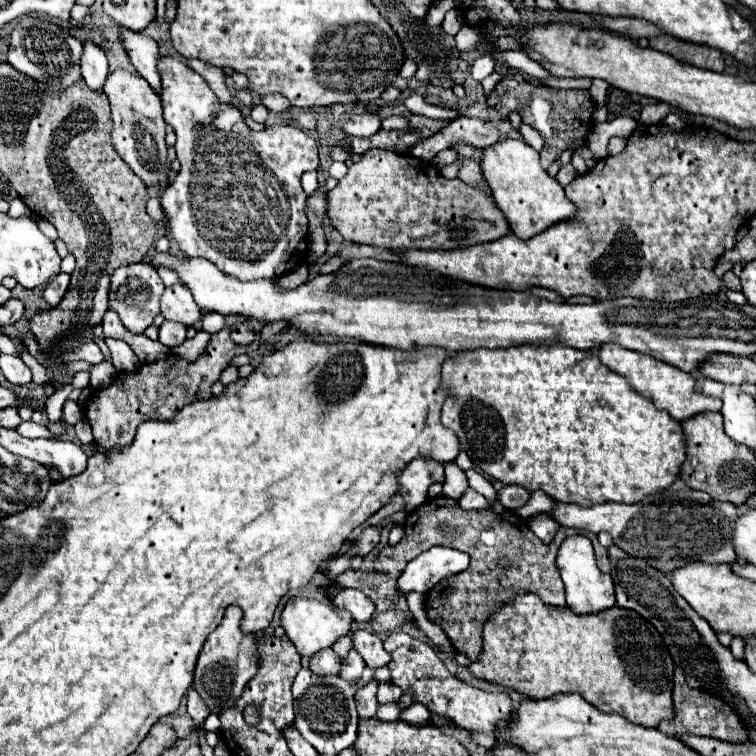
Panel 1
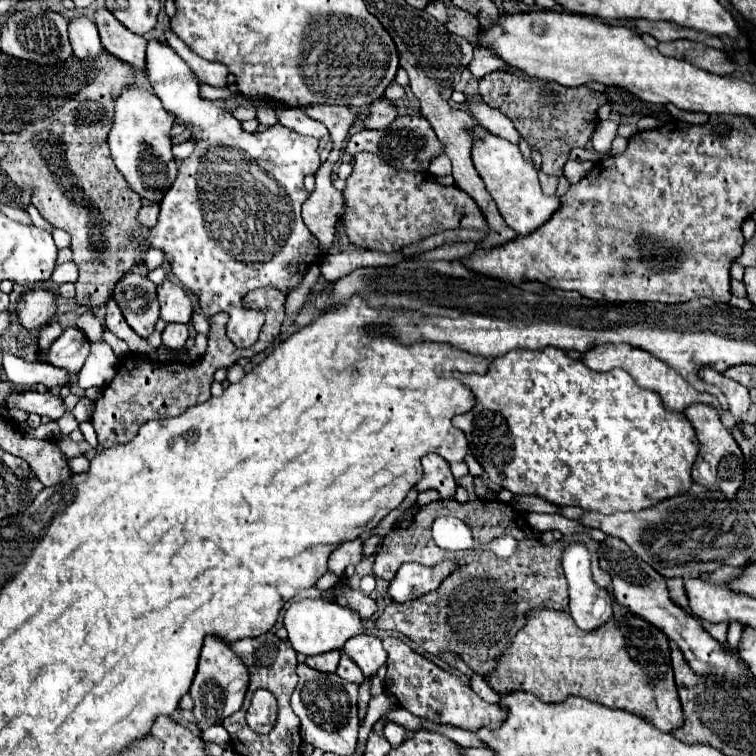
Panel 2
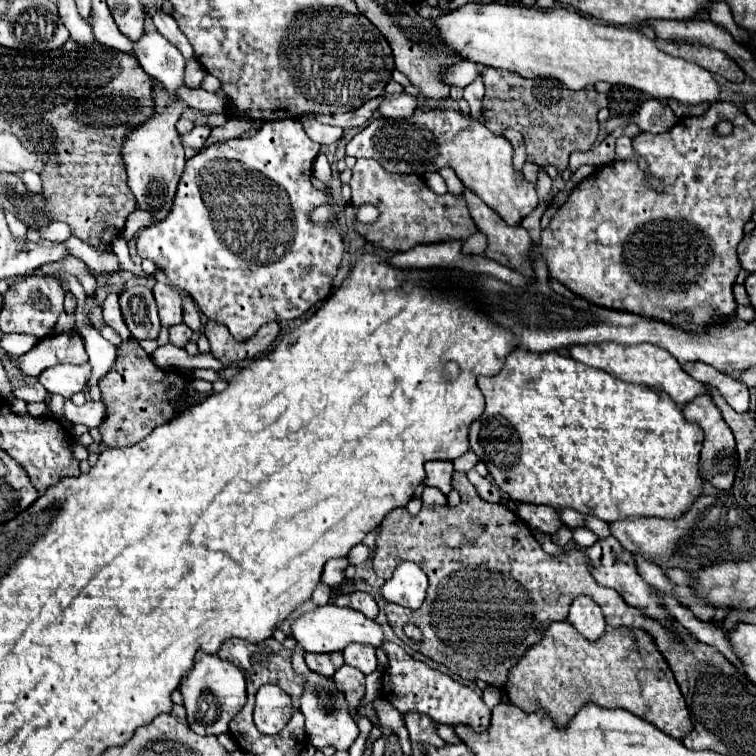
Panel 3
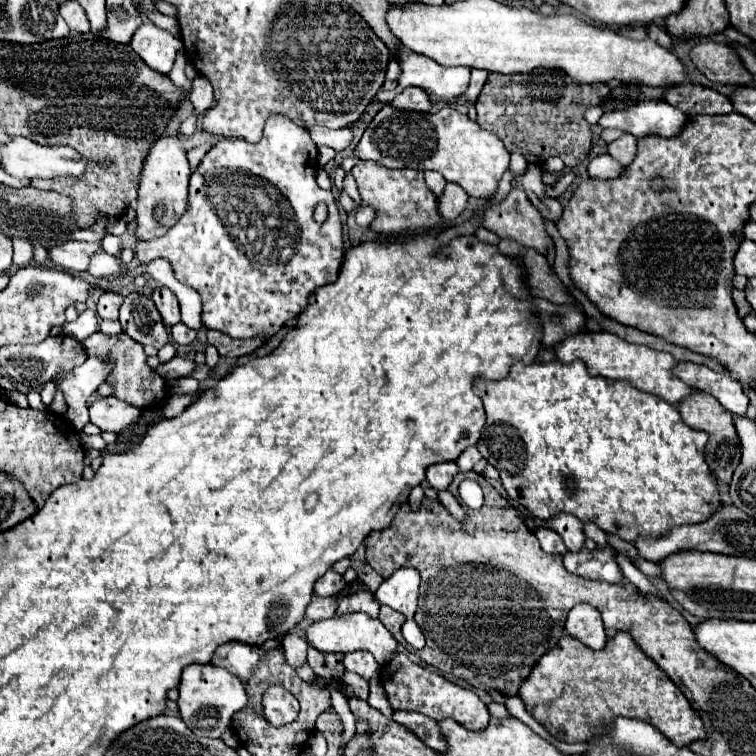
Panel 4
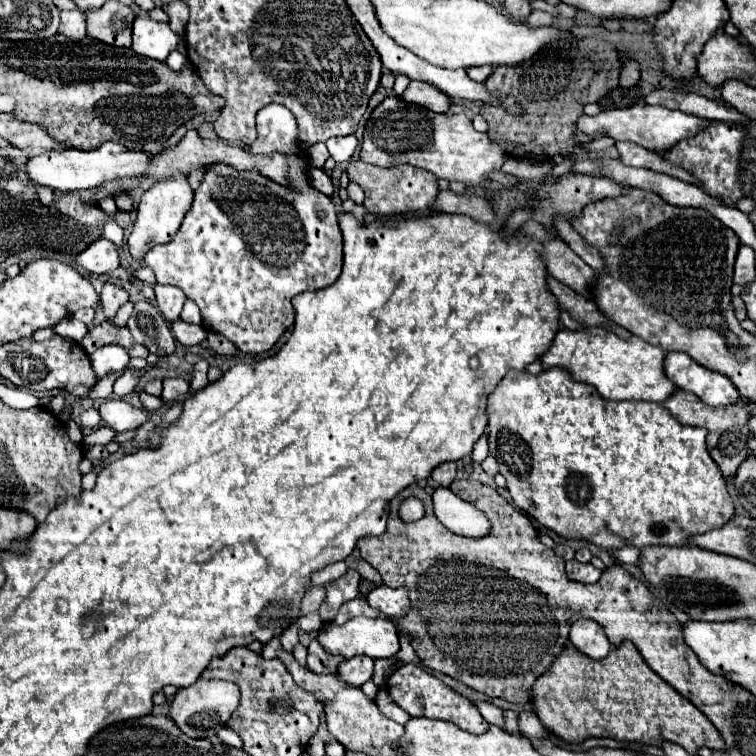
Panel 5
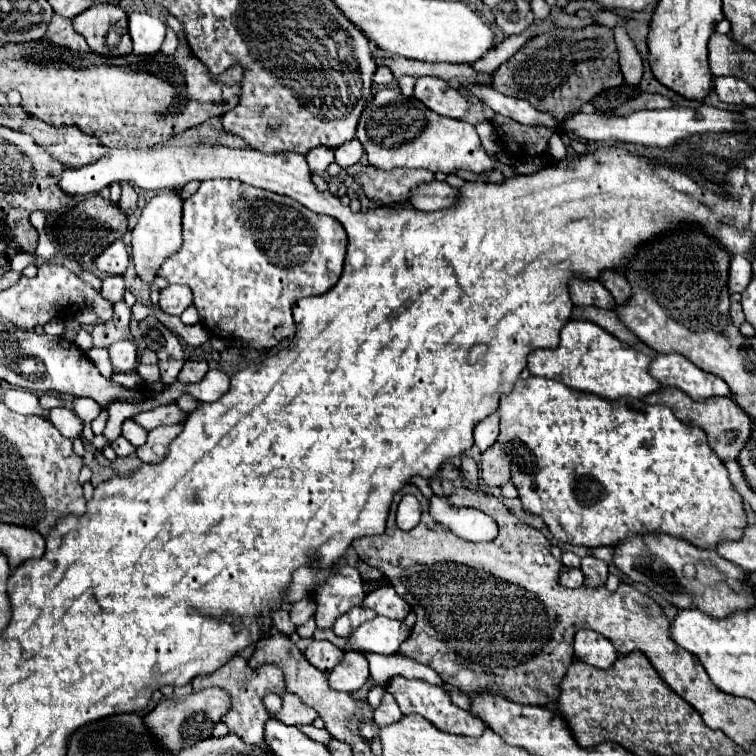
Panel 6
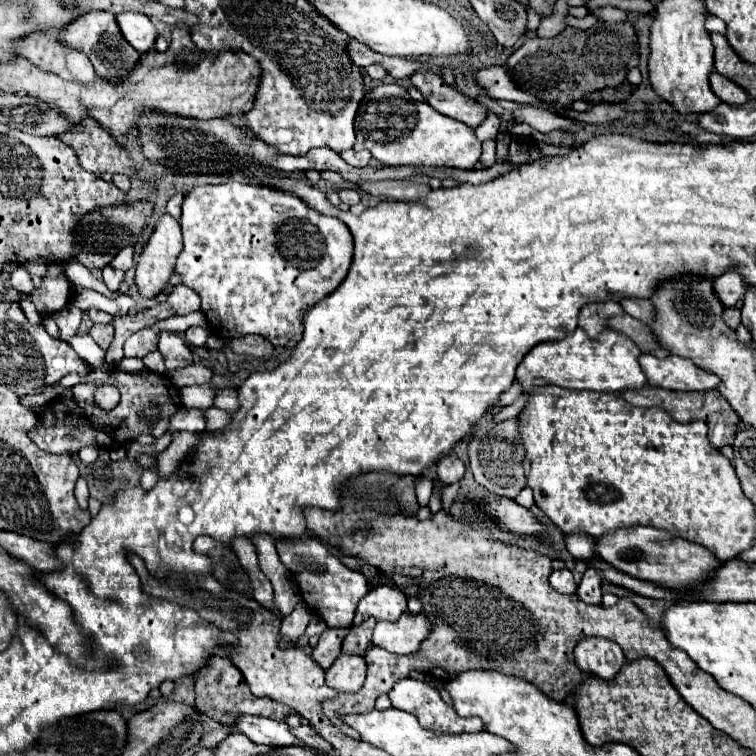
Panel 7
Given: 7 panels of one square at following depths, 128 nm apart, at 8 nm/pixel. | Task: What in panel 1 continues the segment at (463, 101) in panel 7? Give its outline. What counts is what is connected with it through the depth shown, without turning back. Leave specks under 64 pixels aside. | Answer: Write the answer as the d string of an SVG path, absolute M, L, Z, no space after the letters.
M350 114L342 122L342 132L348 136L372 136L380 130L380 118L376 114Z

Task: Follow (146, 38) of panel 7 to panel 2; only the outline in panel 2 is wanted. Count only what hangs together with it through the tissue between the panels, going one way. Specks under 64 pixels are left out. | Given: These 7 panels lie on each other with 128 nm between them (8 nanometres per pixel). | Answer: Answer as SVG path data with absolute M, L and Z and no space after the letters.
M154 40L148 42L146 76L164 108L190 130L190 140L194 142L194 152L180 164L174 184L162 198L158 224L150 230L146 240L150 246L164 250L166 260L172 264L172 272L200 298L204 314L210 316L222 310L230 314L228 338L232 344L250 348L258 340L264 314L244 310L244 294L262 286L274 286L284 292L296 288L308 266L320 254L316 238L300 216L300 206L308 198L302 180L306 174L314 174L322 164L318 156L318 140L288 130L282 124L274 124L262 132L246 132L232 112L200 94L196 74L166 44Z

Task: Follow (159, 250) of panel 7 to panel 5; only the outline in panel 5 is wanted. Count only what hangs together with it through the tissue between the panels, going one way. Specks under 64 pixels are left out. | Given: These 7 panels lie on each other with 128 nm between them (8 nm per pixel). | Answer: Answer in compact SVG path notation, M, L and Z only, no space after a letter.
M172 174L172 176L164 176L160 180L156 180L140 198L138 204L138 216L132 228L132 234L128 236L128 250L130 254L142 262L142 256L156 244L164 244L170 242L174 238L174 234L178 232L188 206L192 204L192 188L188 184L188 178L184 174Z

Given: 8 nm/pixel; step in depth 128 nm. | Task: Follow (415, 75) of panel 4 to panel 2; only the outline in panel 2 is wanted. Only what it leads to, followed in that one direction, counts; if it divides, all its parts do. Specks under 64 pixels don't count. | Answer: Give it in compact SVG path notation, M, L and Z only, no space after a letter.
M482 52L482 54L476 54L474 60L470 62L470 72L474 74L474 78L484 78L486 74L490 72L498 72L498 70L504 70L506 64L504 60L500 60L500 56L494 56L490 52Z

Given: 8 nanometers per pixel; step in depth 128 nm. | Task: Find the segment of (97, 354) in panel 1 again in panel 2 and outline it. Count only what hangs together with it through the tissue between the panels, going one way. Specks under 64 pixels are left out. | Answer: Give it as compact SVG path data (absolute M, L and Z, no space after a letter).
M66 328L50 346L48 362L70 372L80 372L84 360L88 358L88 352L90 352L90 342L82 334L82 330Z

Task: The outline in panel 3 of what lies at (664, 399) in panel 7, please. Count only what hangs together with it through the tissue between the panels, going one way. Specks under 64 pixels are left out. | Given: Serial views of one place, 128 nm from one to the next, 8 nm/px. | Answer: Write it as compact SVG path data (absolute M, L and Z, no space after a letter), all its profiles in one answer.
M702 394L696 400L692 400L690 404L686 404L682 408L682 412L688 422L694 422L704 430L704 446L702 446L702 456L700 456L702 480L708 480L714 488L730 490L734 484L734 476L736 476L736 452L732 450L732 448L736 448L736 444L734 444L732 430L726 426L726 422L720 416L720 410L712 402L710 394Z

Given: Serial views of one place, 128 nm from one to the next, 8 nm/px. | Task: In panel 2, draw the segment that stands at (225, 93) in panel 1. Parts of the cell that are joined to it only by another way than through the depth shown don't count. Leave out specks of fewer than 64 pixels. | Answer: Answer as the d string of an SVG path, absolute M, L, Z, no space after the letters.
M166 28L166 38L168 44L178 52L178 56L190 66L190 70L198 76L200 82L214 86L214 88L226 88L226 76L228 76L228 68L220 62L208 62L204 58L200 58L198 54L194 54L188 46L184 46L170 28Z

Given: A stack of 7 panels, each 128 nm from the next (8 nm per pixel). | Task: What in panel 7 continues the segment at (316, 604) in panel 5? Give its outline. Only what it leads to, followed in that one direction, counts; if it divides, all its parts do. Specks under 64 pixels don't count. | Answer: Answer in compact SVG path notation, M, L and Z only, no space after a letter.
M298 604L292 614L282 618L280 630L282 630L282 636L288 640L288 644L296 644L296 640L304 634L310 618L312 618L312 612L304 604Z

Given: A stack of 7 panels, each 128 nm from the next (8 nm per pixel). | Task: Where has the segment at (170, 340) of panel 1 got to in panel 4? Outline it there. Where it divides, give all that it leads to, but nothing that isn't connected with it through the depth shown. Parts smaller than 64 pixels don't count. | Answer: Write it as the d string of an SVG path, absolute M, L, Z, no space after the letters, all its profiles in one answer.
M182 322L174 324L174 326L170 328L170 334L172 334L172 340L174 340L176 344L190 344L190 342L196 338L196 330L188 328L188 326L182 324Z

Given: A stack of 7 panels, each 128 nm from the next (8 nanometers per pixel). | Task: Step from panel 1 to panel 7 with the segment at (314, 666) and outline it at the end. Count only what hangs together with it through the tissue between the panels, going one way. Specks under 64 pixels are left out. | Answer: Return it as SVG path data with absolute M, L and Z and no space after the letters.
M334 628L334 630L324 630L320 634L318 646L312 648L312 660L320 664L320 668L328 670L330 664L340 656L342 652L342 640L346 636L348 628Z

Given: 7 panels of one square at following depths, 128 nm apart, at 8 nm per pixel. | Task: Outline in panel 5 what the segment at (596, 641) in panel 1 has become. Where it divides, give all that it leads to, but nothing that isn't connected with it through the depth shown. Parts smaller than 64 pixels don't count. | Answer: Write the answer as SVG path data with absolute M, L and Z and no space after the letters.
M624 640L618 648L602 660L592 660L584 656L574 646L566 646L562 654L550 664L550 668L534 682L532 690L532 708L540 718L542 726L558 736L564 742L582 742L586 738L614 738L622 742L642 742L660 746L664 740L680 744L688 754L696 754L700 746L724 748L724 742L718 730L708 718L702 716L696 706L692 706L682 694L678 694L668 682L664 682L640 656L636 646L630 640Z

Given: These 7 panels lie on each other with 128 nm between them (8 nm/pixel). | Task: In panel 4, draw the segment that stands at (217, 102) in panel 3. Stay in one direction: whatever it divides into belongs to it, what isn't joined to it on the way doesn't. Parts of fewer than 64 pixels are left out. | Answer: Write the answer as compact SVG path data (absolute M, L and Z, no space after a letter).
M180 52L180 54L176 56L176 64L174 64L174 68L172 68L172 72L170 72L168 78L170 78L178 88L184 88L184 90L190 94L190 92L192 92L192 80L186 78L184 66L186 66L186 58L184 58L184 54Z

